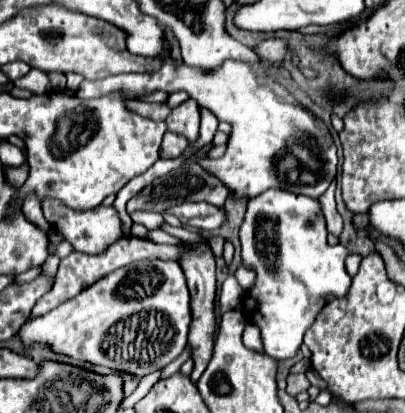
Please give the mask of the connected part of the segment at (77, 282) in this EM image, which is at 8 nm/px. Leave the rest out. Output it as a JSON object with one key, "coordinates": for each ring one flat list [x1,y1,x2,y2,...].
{"coordinates":[[122,237,118,239,108,251,100,253,100,255,86,255,86,253,70,253,68,257,64,257,60,261,60,267,58,267,58,273,56,273,56,283,52,287,50,293,46,293,38,303,36,307,32,309,32,317,40,317,48,311,52,311,54,307,58,307,60,303,76,297,80,291,84,291,86,287,90,287,92,283,96,283,100,277,120,269,120,267,126,267,130,263,136,263,136,261,142,261,142,259,172,259,172,261,180,261,180,255,182,255,182,247,174,247,174,245,158,245,154,241,148,241,148,239,138,239,138,237]]}

